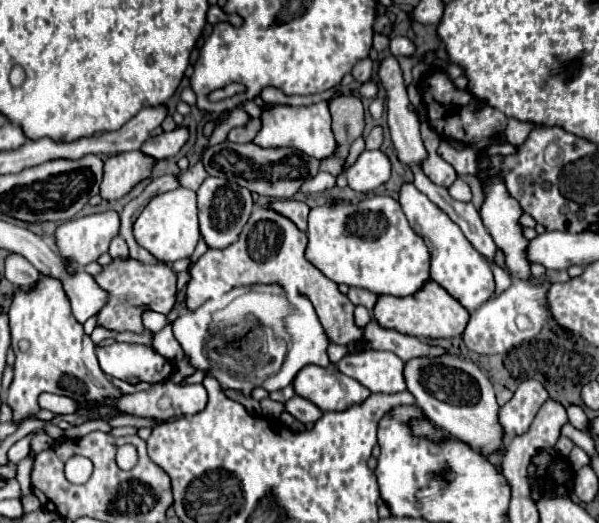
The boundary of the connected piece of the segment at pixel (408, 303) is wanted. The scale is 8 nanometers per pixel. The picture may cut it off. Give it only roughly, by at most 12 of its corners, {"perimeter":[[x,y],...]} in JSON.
{"perimeter":[[428,280],[410,296],[380,294],[374,318],[416,338],[454,338],[468,312]]}

